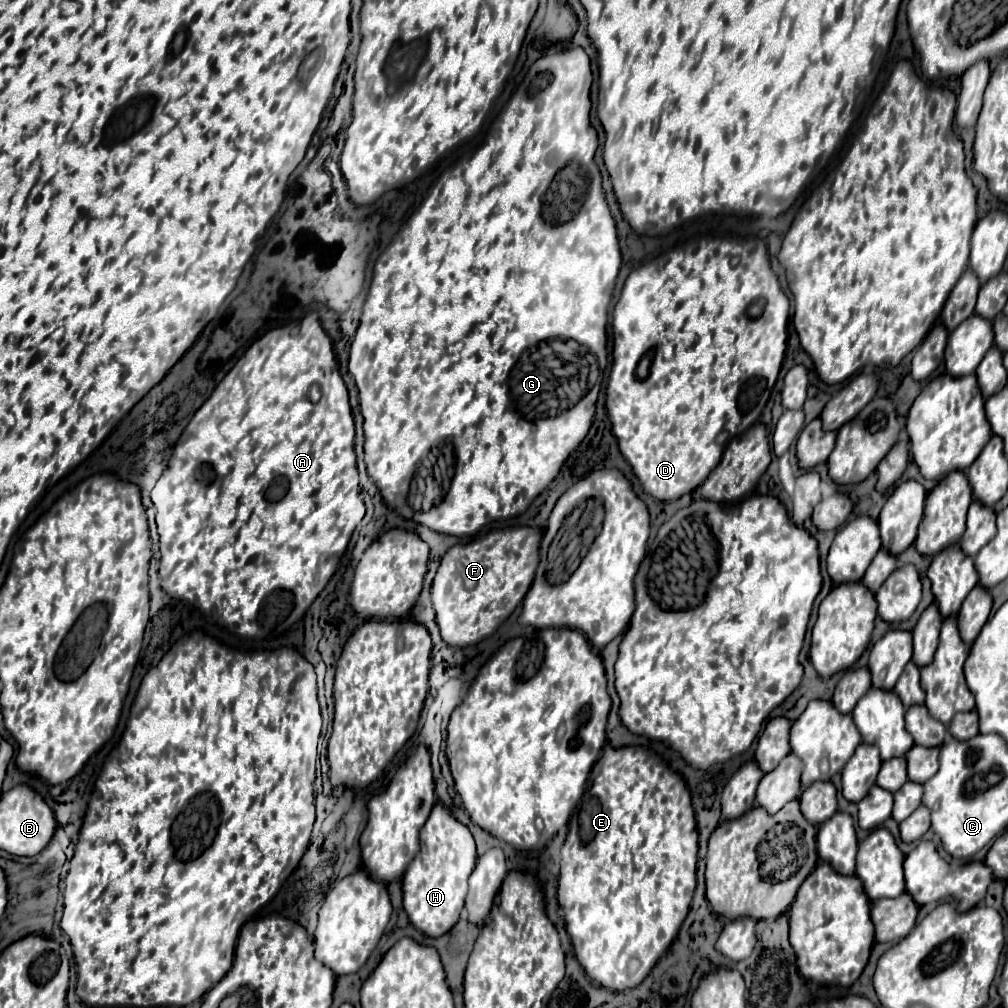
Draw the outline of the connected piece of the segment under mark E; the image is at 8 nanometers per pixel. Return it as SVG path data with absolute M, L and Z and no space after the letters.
M627 746L627 748L619 748L619 750L605 748L603 756L597 760L597 764L591 770L591 786L589 786L587 794L583 794L583 798L581 798L579 812L577 812L577 828L569 828L567 840L561 848L561 874L559 874L557 884L557 900L563 910L563 920L565 920L569 936L571 936L575 956L593 982L597 982L599 986L609 988L613 992L625 992L625 990L639 986L645 980L645 976L653 970L657 960L673 944L673 940L679 934L679 928L689 912L693 892L697 886L697 878L695 878L697 850L699 850L697 822L695 822L695 812L691 806L691 796L689 796L689 790L687 790L683 778L679 774L675 774L657 754L647 752L641 746Z

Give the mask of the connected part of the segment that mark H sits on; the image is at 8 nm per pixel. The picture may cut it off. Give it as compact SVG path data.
M435 804L429 820L421 828L421 852L409 864L403 876L403 906L411 924L431 936L439 938L447 934L459 920L465 904L467 878L475 868L475 840L465 824L455 820L443 804Z

